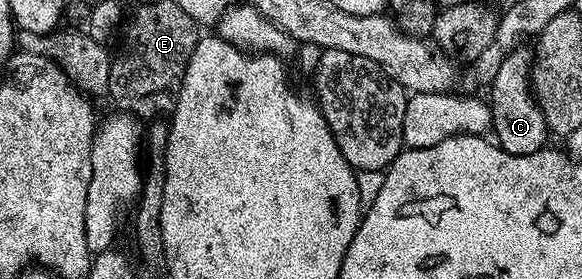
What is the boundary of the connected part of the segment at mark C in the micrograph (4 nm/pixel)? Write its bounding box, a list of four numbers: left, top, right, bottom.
[489,46,549,156]

